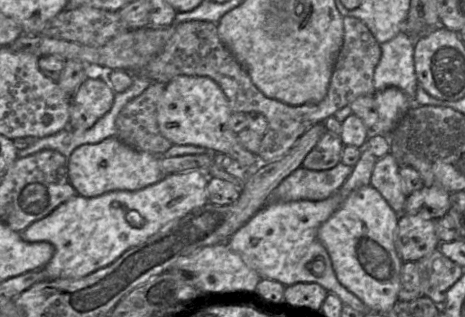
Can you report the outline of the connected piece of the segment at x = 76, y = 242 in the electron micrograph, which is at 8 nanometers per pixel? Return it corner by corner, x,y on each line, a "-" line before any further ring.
192,170
168,174
159,182
137,191
116,190
97,197
83,197
76,194
46,217
30,224
20,232
20,235
26,242
44,241
54,246
53,257
43,267
47,280
82,278
111,264
126,250
143,243
168,222
205,205
208,202
207,181
208,176
204,171

